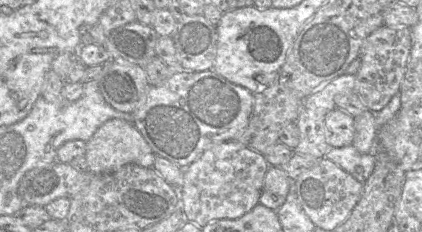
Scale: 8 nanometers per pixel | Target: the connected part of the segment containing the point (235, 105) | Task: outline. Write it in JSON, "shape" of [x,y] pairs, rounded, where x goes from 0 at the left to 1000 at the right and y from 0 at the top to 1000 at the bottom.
{"shape":[[[502,297],[479,310],[429,302],[410,306],[386,362],[355,371],[310,491],[318,509],[315,539],[365,664],[438,728],[502,625],[557,603],[588,543],[600,453],[600,401],[573,371],[550,362]]]}

